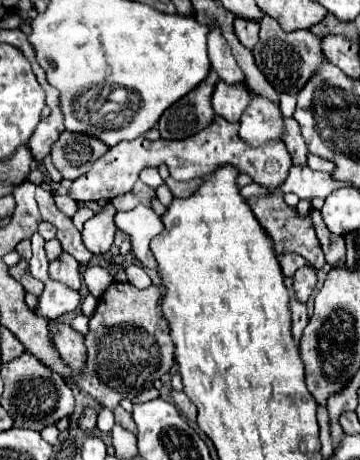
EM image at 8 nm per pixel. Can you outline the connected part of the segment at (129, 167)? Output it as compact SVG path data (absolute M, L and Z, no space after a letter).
M216 117L216 121L202 129L202 133L196 133L196 137L188 137L182 141L148 141L146 137L138 137L114 145L92 165L90 173L82 175L70 185L68 197L72 197L76 203L114 199L116 195L128 193L134 187L142 169L160 167L162 163L168 167L170 177L174 177L176 181L190 181L194 177L212 175L218 167L232 165L234 169L238 169L238 173L246 173L254 183L262 185L270 193L284 185L292 167L290 153L282 141L276 141L274 145L264 145L262 149L246 149L246 145L242 145L242 139L238 137L238 123L228 123L222 121L222 117Z

